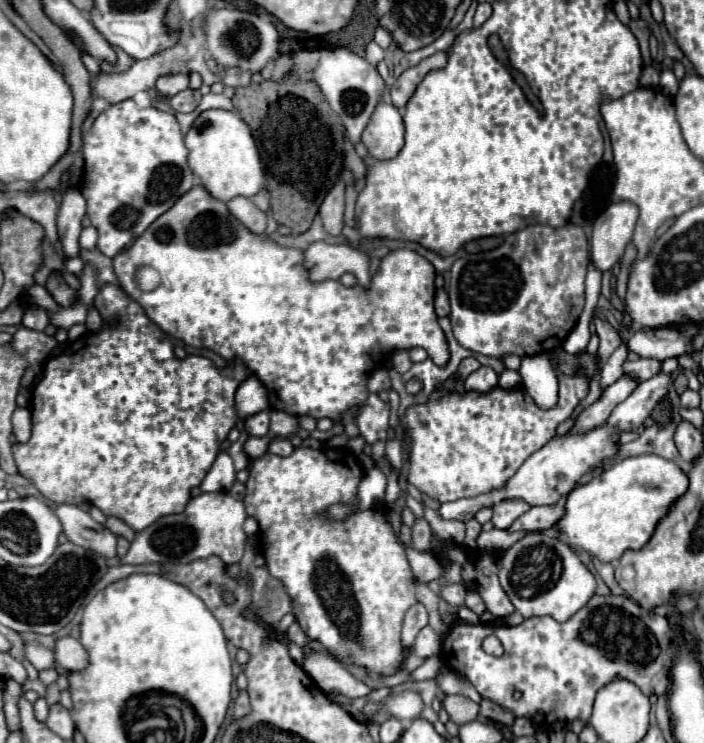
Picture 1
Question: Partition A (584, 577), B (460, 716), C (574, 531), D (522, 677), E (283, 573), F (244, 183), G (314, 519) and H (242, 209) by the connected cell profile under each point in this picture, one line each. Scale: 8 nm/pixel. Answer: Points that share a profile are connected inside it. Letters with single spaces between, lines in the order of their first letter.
A
B
C
D
E G
F
H

